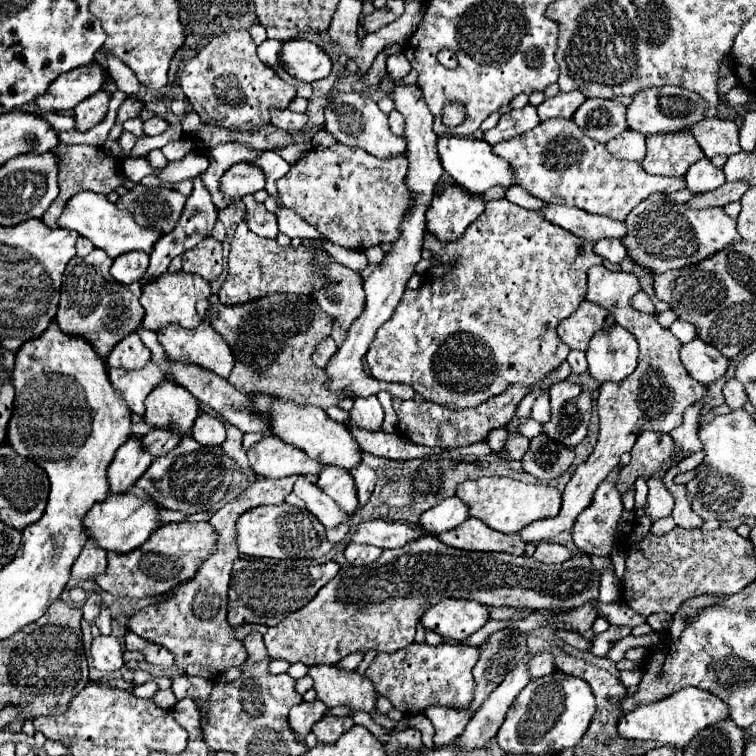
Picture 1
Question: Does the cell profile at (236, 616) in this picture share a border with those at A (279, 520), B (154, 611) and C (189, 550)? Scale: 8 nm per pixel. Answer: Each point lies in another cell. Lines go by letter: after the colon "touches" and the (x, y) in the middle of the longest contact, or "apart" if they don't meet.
A: touches (269, 558)
B: touches (227, 594)
C: apart

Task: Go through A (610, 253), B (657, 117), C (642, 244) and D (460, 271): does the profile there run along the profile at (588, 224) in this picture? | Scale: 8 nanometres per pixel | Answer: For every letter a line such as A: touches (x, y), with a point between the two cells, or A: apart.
A: touches (609, 237)
B: apart
C: touches (626, 230)
D: touches (565, 228)

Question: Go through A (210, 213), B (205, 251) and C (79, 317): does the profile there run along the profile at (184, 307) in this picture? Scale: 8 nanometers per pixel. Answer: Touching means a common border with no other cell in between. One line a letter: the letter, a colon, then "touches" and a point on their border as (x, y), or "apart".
A: touches (155, 279)
B: touches (196, 274)
C: touches (141, 305)

